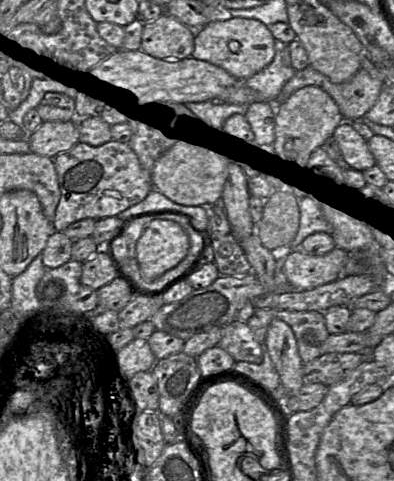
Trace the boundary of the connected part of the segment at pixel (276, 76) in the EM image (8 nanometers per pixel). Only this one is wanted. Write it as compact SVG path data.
M279 44L273 61L263 70L245 80L248 87L265 97L263 102L278 104L283 86L296 74L288 44Z

